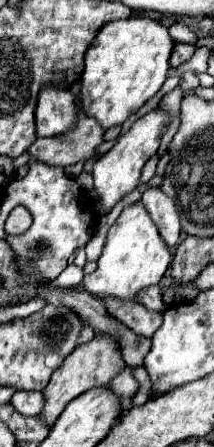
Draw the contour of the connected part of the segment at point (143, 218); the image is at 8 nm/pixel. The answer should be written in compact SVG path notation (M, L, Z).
M141 202L127 206L115 220L107 234L103 254L97 260L97 270L83 278L83 288L99 298L119 298L125 302L139 302L139 292L159 284L171 264L171 252L159 236L157 226Z

